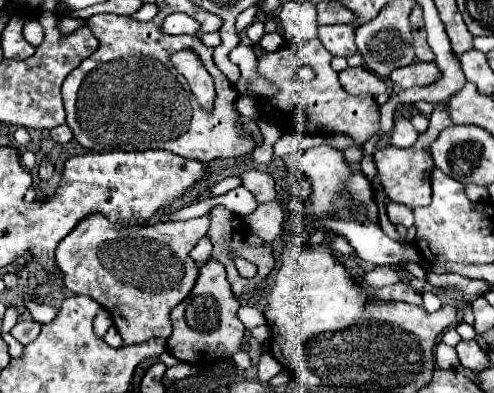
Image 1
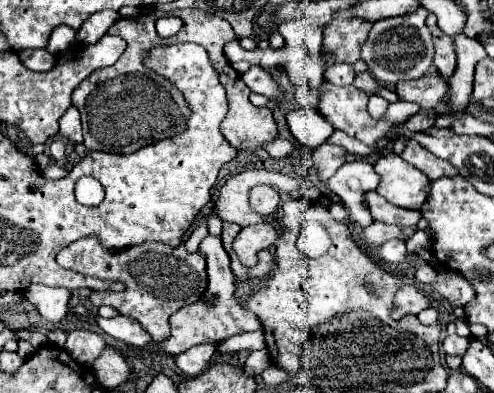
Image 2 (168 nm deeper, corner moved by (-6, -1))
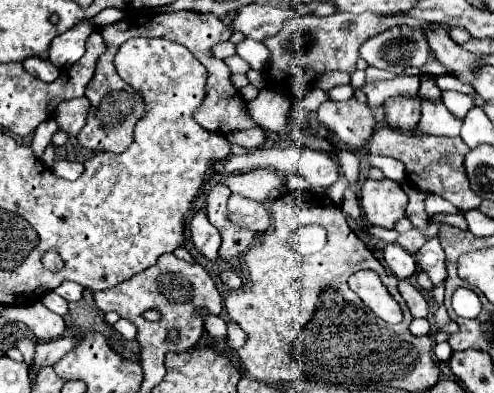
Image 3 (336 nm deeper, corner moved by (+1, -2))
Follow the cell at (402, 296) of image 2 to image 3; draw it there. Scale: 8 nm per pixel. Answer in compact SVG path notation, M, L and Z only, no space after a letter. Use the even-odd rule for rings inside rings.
M399 281L399 293L405 299L413 317L427 317L427 301L415 285L411 285L409 281Z

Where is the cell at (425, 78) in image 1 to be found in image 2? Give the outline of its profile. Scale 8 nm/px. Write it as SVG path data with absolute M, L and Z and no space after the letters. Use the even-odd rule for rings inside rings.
M428 74L420 80L408 80L396 84L396 94L400 100L416 102L422 110L436 108L448 92L448 82L440 74Z

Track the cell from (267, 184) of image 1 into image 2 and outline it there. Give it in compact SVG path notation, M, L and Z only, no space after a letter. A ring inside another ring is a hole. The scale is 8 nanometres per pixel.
M254 186L248 192L248 204L252 206L252 210L256 210L258 214L264 216L274 216L278 210L278 192L272 186Z

